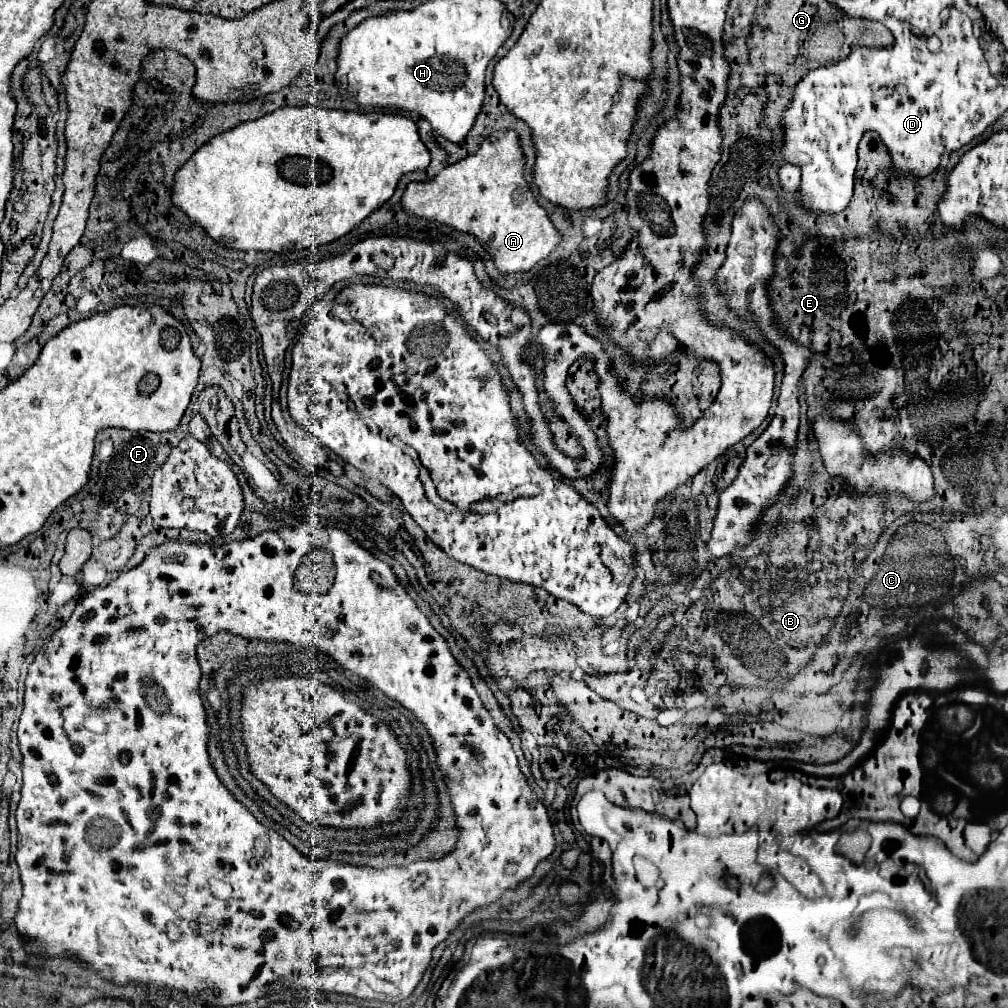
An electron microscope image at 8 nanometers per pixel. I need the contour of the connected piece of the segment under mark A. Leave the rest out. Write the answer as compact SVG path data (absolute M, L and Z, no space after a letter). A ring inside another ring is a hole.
M495 131L489 135L479 151L467 159L461 159L455 165L445 167L437 177L427 183L409 183L403 193L403 211L407 215L419 217L423 221L435 221L439 225L447 225L453 231L473 235L479 243L491 245L491 261L495 263L501 275L525 273L541 259L549 257L549 253L559 245L561 235L549 221L545 209L533 197L525 177L523 177L523 155L517 143L515 131Z

